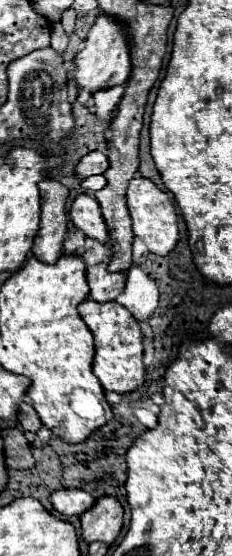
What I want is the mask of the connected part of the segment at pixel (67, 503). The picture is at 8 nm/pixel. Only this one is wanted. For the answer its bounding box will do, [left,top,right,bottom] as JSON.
[51,488,95,516]

